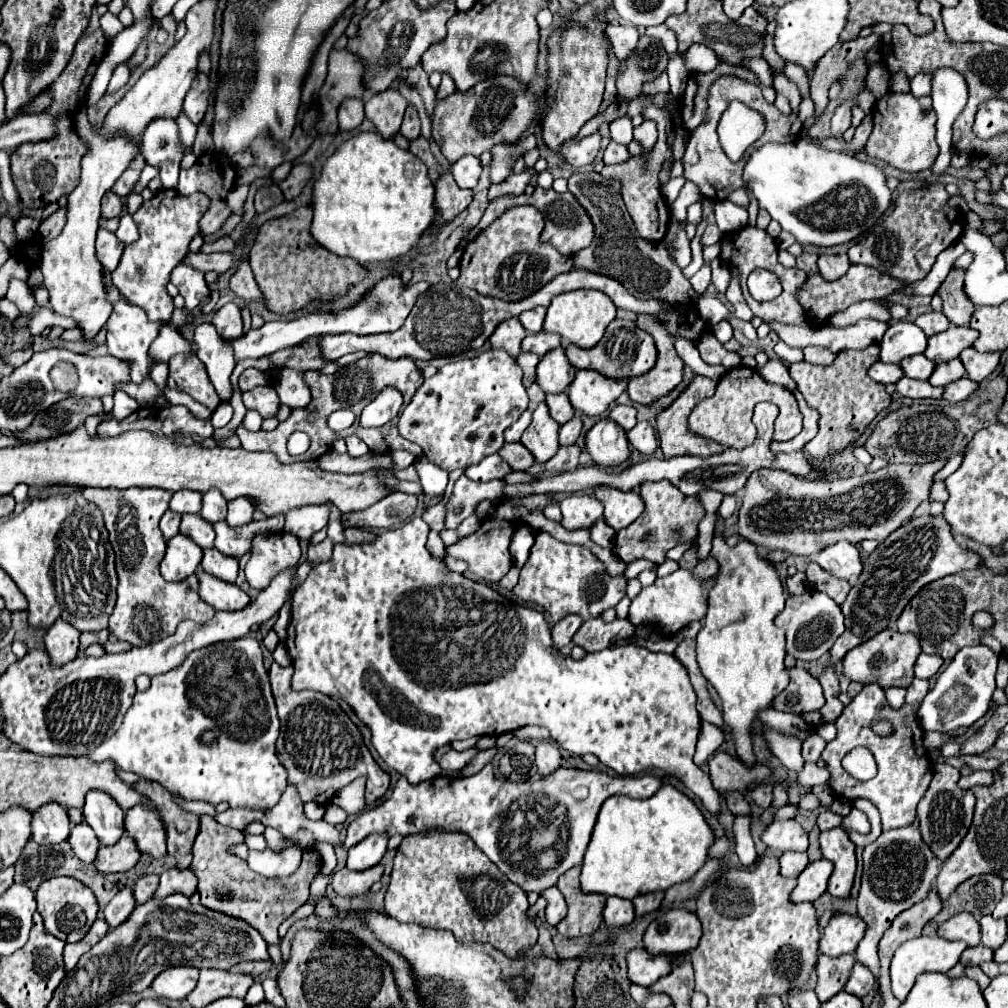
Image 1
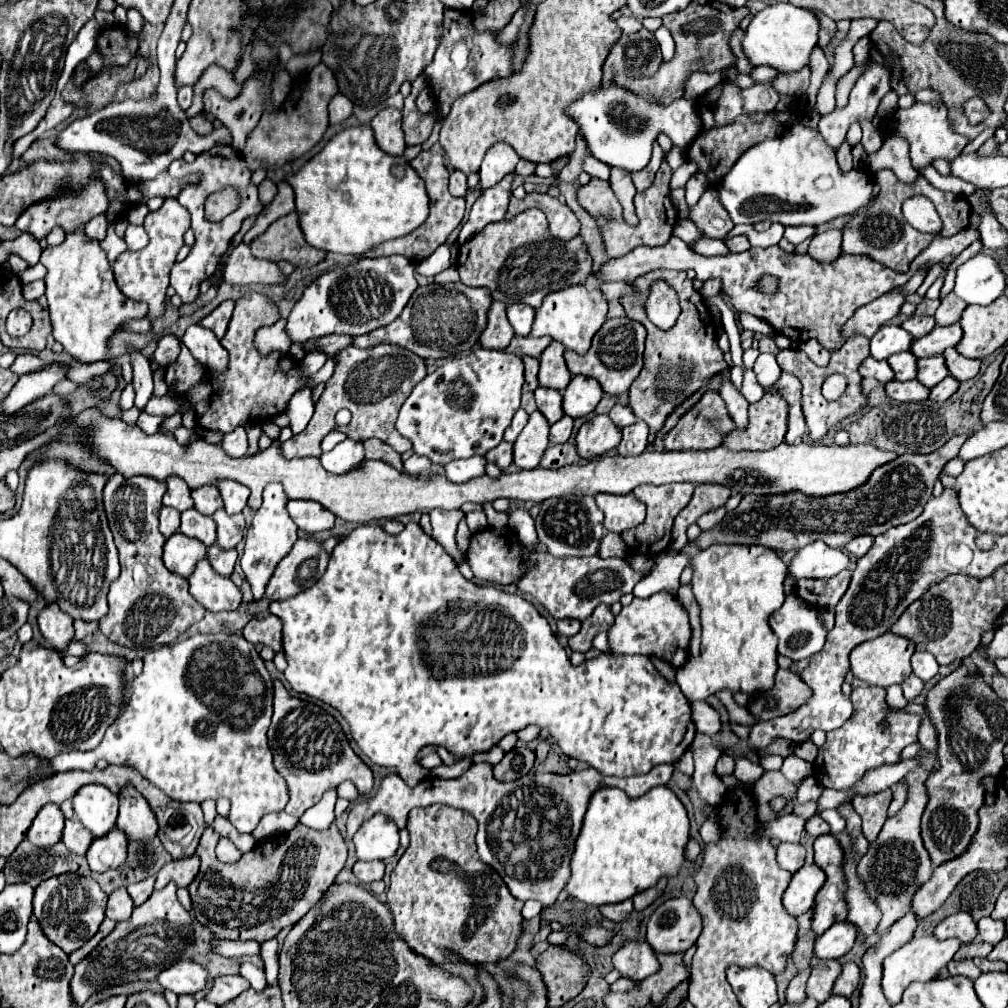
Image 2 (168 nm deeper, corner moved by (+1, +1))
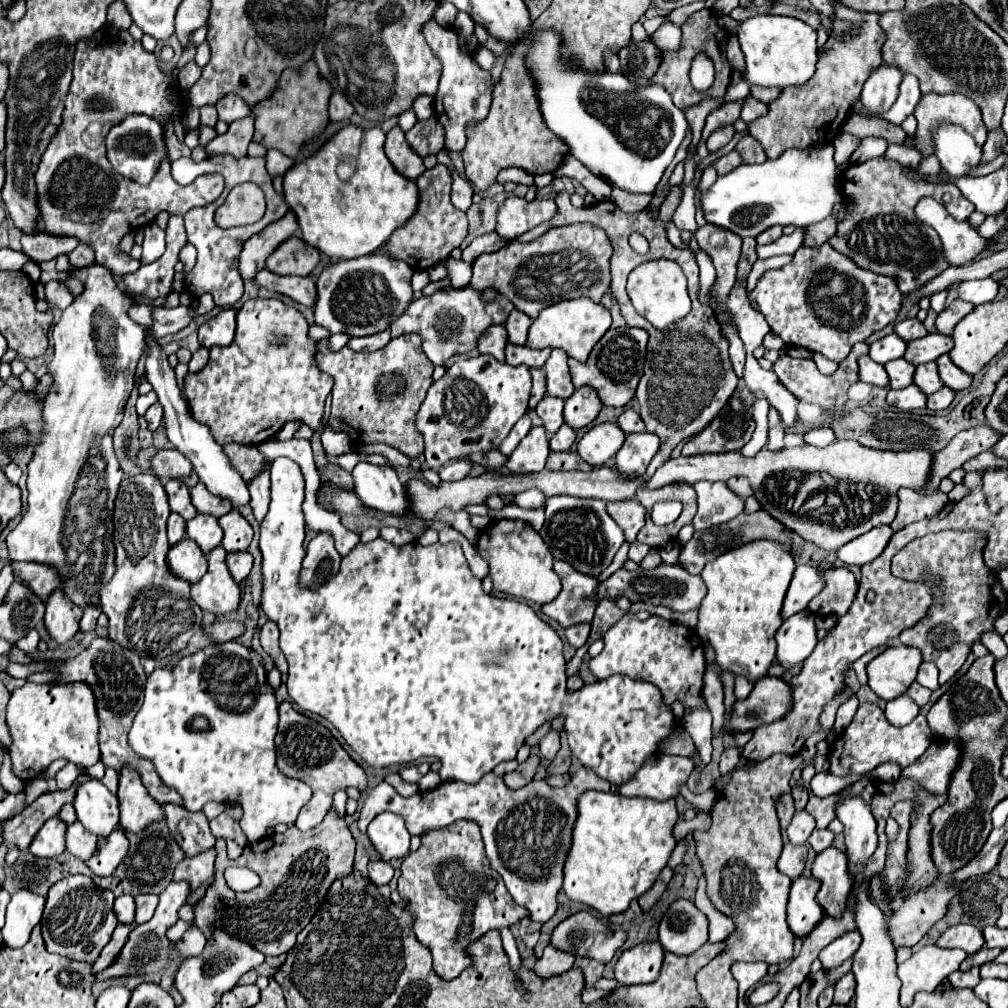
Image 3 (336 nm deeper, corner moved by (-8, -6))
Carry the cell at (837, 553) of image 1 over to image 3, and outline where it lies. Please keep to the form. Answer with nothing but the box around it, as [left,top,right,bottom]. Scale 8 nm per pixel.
[781,563,823,619]

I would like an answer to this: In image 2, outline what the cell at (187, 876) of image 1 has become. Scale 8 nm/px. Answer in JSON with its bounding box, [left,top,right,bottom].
[154,856,200,890]

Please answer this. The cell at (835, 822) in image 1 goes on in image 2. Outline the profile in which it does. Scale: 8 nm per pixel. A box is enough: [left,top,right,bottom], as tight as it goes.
[806,814,830,838]

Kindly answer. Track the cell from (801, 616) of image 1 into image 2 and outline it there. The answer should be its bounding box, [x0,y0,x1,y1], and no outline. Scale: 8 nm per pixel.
[770,594,828,660]

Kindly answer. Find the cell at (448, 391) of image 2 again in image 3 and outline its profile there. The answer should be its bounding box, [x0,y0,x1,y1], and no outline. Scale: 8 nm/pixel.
[417,355,531,469]

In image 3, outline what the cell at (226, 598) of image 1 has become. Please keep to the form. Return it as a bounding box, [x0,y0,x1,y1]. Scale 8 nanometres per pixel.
[191,545,241,615]

